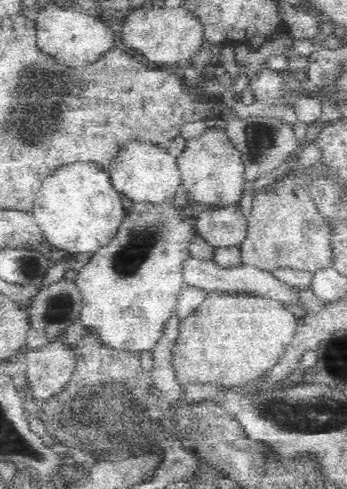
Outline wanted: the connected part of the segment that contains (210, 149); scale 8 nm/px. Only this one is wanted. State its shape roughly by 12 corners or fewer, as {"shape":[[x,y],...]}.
{"shape":[[222,125],[178,165],[200,206],[239,203],[245,161]]}

